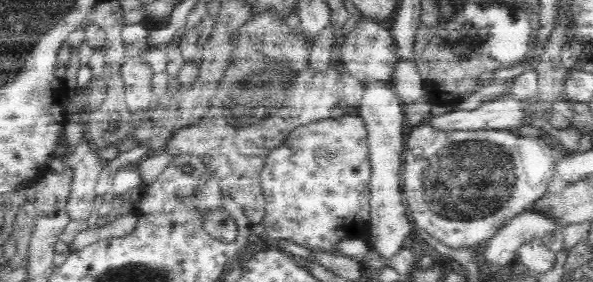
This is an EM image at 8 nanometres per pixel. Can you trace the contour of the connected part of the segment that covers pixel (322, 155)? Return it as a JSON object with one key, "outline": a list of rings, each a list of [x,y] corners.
{"outline":[[[358,116],[324,118],[308,126],[298,126],[281,146],[270,152],[266,166],[260,173],[266,214],[263,217],[265,232],[273,244],[280,239],[300,244],[309,249],[335,252],[336,246],[346,238],[367,238],[371,222],[370,163],[368,132],[364,120]]]}

